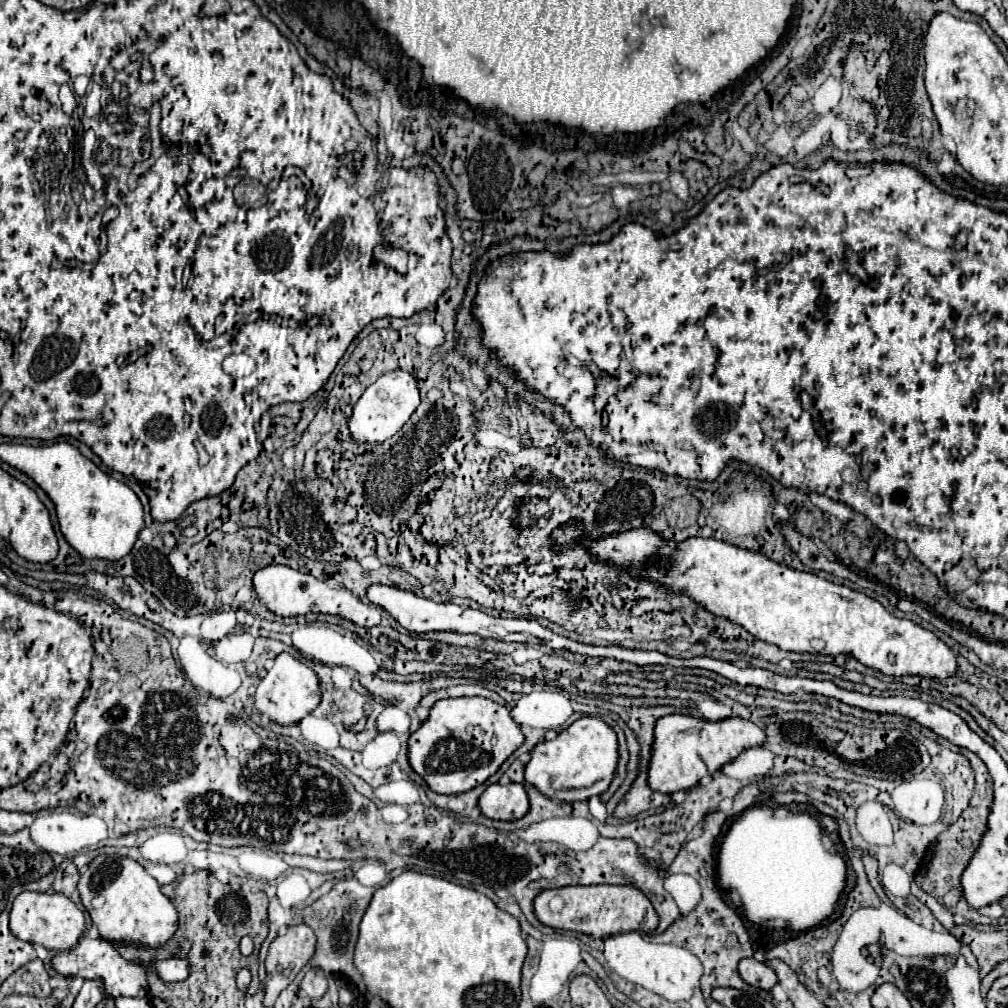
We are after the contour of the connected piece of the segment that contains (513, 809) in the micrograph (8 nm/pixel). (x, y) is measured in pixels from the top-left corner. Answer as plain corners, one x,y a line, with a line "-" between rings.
510,782
488,786
478,800
478,808
492,820
518,820
528,812
530,804
522,784

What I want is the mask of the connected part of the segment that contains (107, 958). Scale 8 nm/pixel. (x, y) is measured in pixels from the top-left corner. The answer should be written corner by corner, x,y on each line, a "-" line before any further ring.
82,936
78,946
72,948
70,954
58,952
52,960
53,968
66,977
82,976
85,980
94,980
101,978
104,980
104,997
114,999
118,996
132,998
144,998
148,994
148,980
146,980
146,970
140,964
130,964
126,962
116,948
102,940
102,938
90,938

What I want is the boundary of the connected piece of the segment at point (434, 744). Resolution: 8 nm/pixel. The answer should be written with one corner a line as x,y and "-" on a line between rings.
462,696
462,698
444,698
438,700
432,708
428,718
422,722
422,726
410,734
408,738
408,762
412,770
422,776
422,780
428,784
428,788
436,794
460,794
474,786
480,786
486,782
500,764
524,742
524,734
520,732
520,726
512,720
506,706
480,698
480,696

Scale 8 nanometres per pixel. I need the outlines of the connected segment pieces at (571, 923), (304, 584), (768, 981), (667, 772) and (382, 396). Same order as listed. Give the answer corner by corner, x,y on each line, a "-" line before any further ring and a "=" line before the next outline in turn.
564,886
540,892
534,900
536,918
550,928
590,934
594,938
608,938
622,932
648,934
658,926
658,916
650,900
634,886
=
266,566
266,568
260,568
254,574
254,590
256,590
260,602
270,612
274,612
276,616
282,616
282,618
304,616
308,612
322,612
322,614
340,616
340,618
350,620
356,626
364,626
364,628
372,628
376,624
380,624
380,610
376,606
368,606
368,604
360,602
360,598
356,598
346,588
330,588
326,582
314,578
312,574
298,572
298,570
290,568
290,566
=
754,958
740,960
738,972
746,984
750,984
754,988
762,988
762,990
770,990
778,982
776,972
768,964
758,962
=
684,714
662,716
654,724
652,756
648,764
648,786
664,794
690,790
700,782
700,778
714,774
724,764
732,762
742,750
762,746
764,740
764,730
744,718
724,718
718,722
710,722
=
400,368
386,372
374,384
370,384
360,396
360,400
356,402
350,418
350,434
358,442
368,442
368,444
384,442
392,438
404,426
404,422
408,422
408,418
418,408
418,404
420,404
420,396
418,396
416,378

